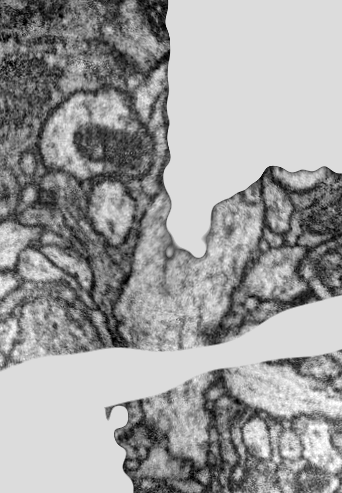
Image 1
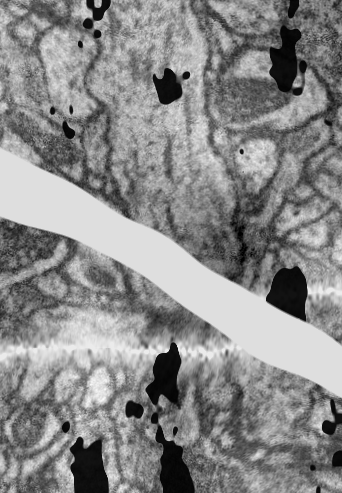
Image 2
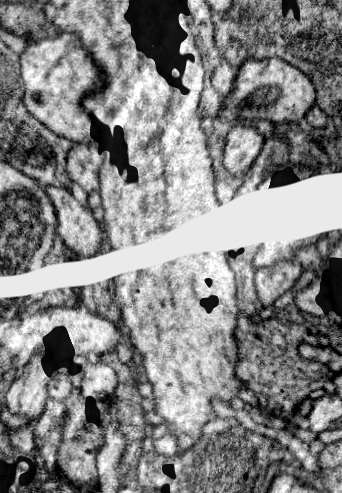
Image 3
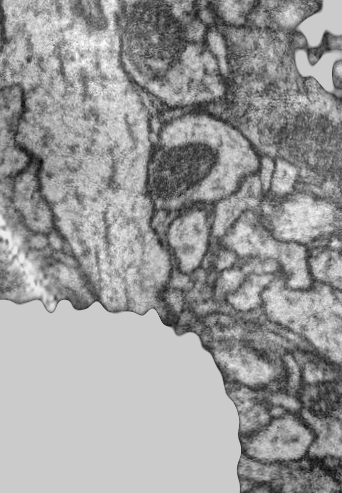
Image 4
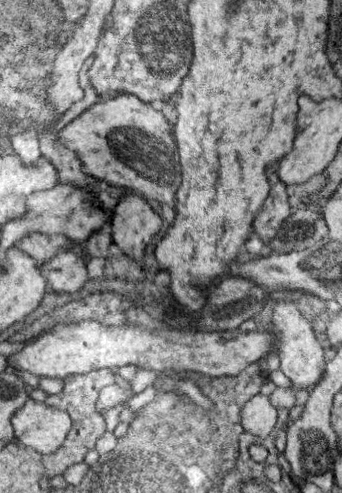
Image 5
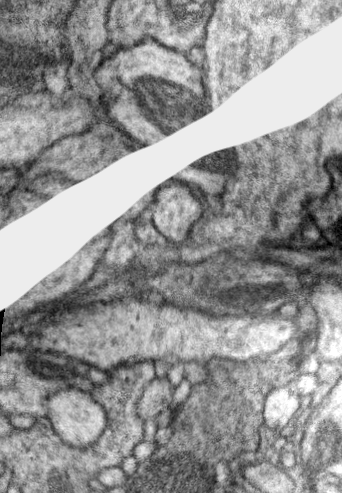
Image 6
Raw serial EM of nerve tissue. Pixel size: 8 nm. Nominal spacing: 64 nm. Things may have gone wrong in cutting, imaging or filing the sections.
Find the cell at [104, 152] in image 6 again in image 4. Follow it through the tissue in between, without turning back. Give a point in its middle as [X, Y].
[249, 241]

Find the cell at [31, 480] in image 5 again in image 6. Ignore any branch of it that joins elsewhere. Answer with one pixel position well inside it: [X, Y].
[47, 471]

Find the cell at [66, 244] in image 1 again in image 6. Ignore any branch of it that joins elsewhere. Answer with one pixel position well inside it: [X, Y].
[146, 232]

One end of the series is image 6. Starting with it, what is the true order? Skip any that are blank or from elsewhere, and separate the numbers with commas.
6, 5, 4, 2, 1, 3

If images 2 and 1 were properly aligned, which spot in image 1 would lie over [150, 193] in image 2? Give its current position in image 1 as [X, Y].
[220, 234]

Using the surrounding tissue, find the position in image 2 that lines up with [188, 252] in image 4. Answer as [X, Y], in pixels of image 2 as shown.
[253, 182]

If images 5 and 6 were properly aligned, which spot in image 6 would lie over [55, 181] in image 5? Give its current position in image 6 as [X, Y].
[82, 127]

